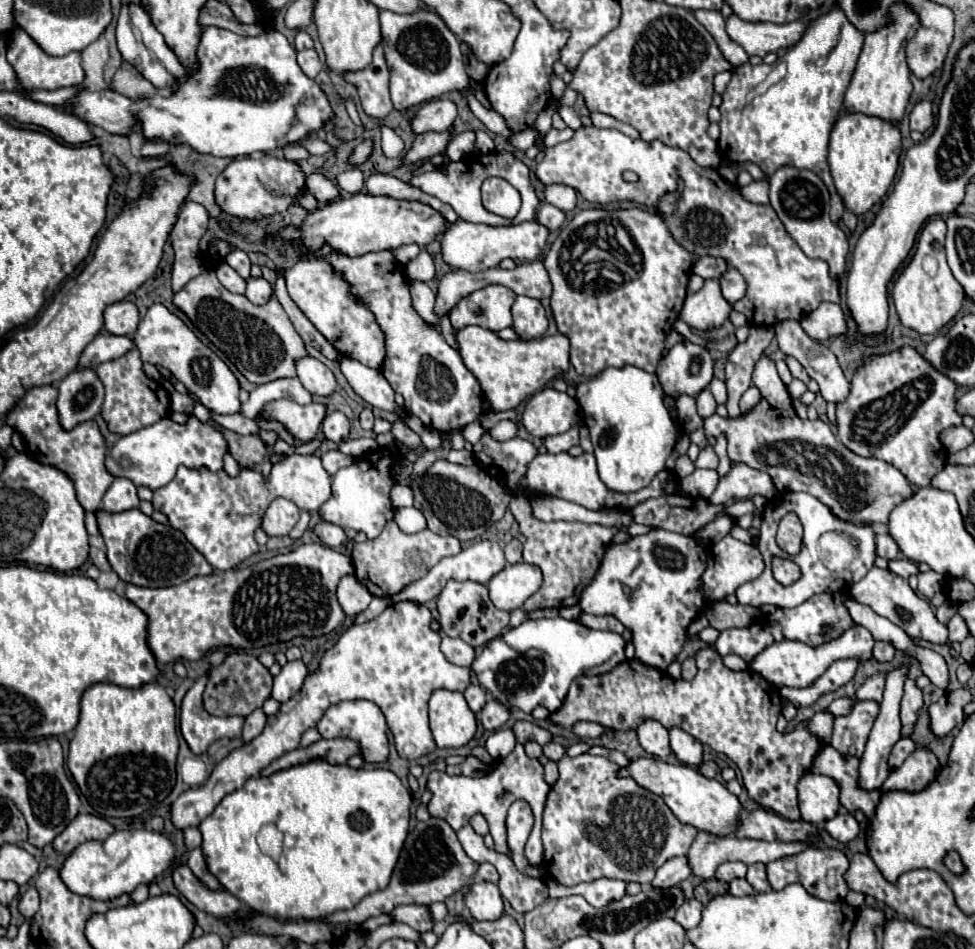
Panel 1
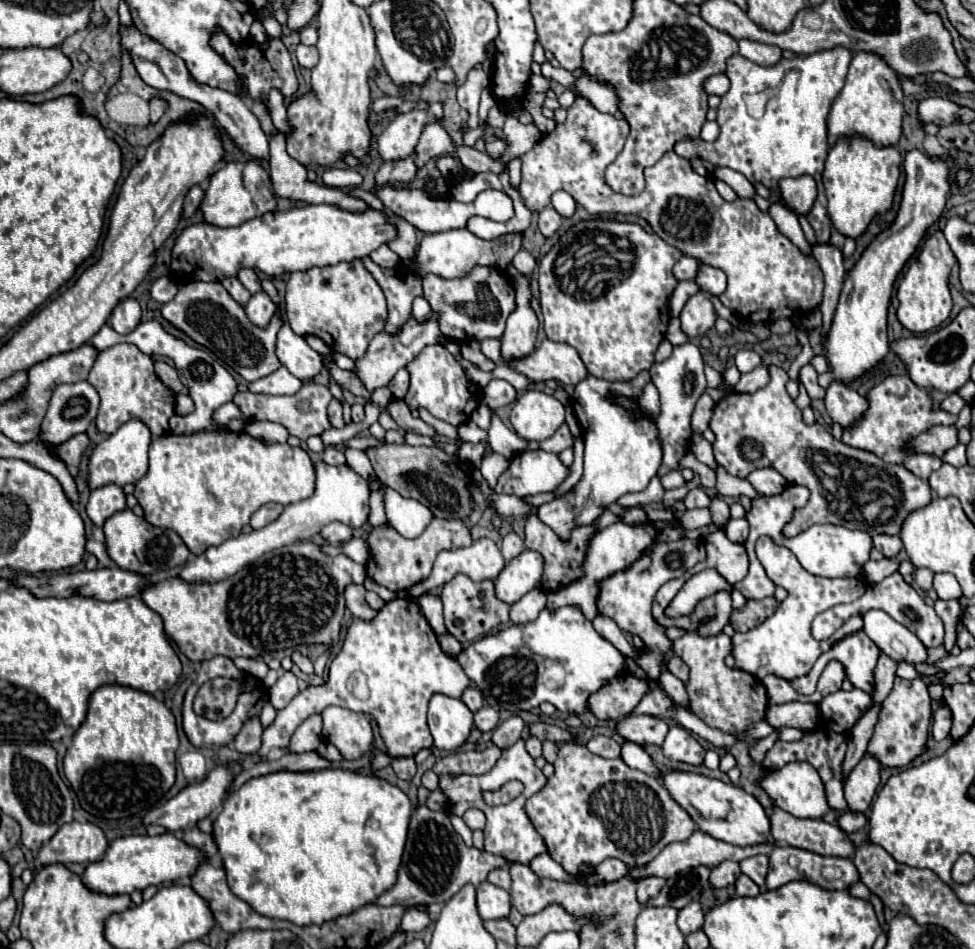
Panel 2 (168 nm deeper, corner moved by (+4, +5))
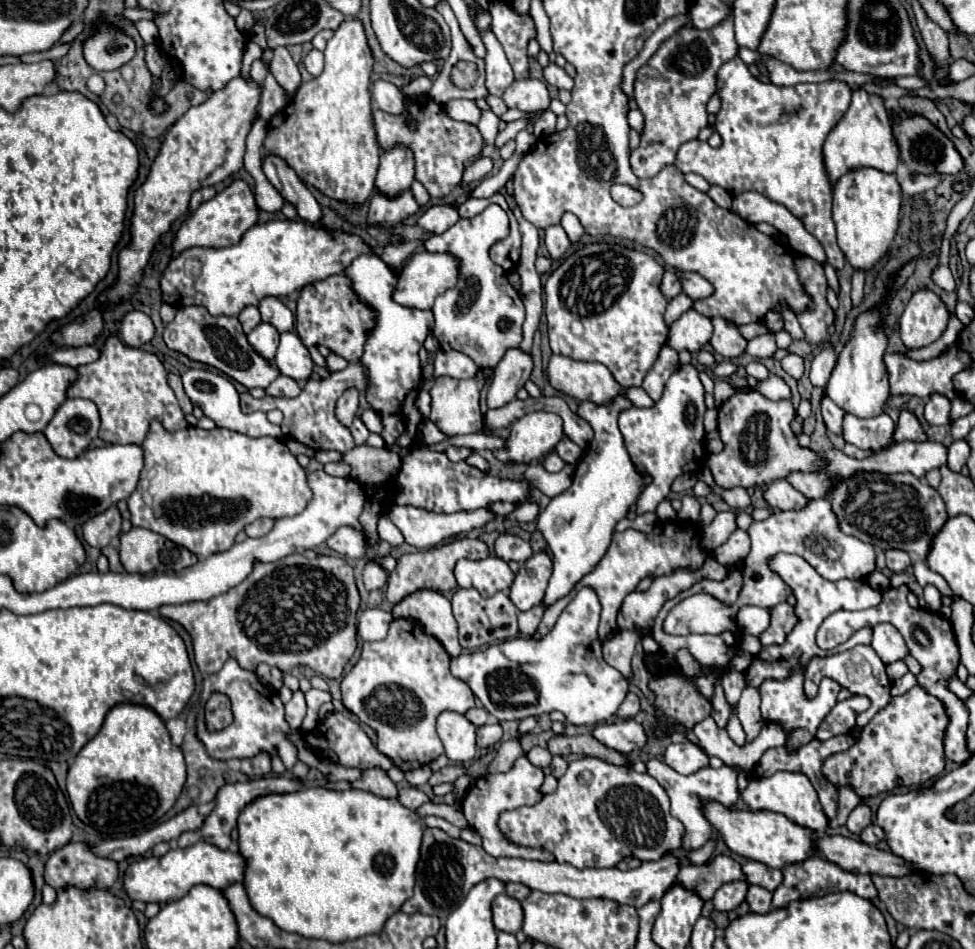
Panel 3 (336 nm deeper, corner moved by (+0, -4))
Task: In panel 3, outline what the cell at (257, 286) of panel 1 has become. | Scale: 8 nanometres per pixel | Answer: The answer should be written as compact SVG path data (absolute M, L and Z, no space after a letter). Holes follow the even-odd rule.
M259 323L259 327L255 327L251 335L247 335L247 341L263 359L273 361L277 345L279 345L279 333L269 323Z

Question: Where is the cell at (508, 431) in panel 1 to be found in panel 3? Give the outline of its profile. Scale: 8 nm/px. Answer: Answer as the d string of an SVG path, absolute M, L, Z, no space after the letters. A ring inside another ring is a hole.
M425 419L421 425L419 425L419 433L421 433L421 441L427 443L427 445L433 445L433 443L441 443L445 441L445 435L431 423L430 420Z

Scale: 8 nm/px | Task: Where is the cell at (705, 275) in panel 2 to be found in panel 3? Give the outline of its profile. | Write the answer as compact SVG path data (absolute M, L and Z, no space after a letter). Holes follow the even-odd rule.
M677 271L677 277L681 281L683 293L689 295L691 299L703 299L713 293L713 287L707 279L703 279L699 273L689 273L689 271Z

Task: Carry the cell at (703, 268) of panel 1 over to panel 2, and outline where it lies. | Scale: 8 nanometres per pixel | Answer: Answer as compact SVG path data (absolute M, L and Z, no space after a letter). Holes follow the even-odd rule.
M683 256L675 264L673 274L677 280L693 280L693 278L697 278L697 270L699 270L699 260L691 258L691 256Z

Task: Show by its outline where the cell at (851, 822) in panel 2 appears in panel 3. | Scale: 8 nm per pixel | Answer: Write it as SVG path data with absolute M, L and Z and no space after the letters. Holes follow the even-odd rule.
M869 825L861 833L861 841L867 845L877 845L881 839L885 839L885 831L879 825Z

